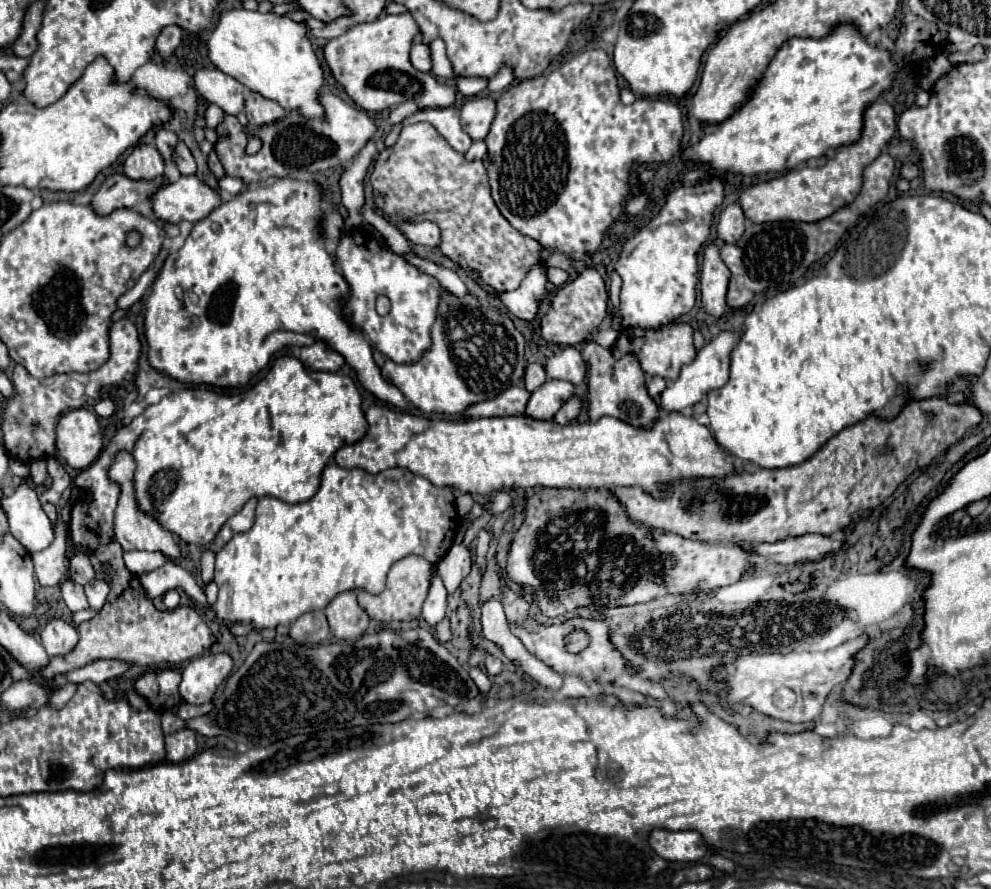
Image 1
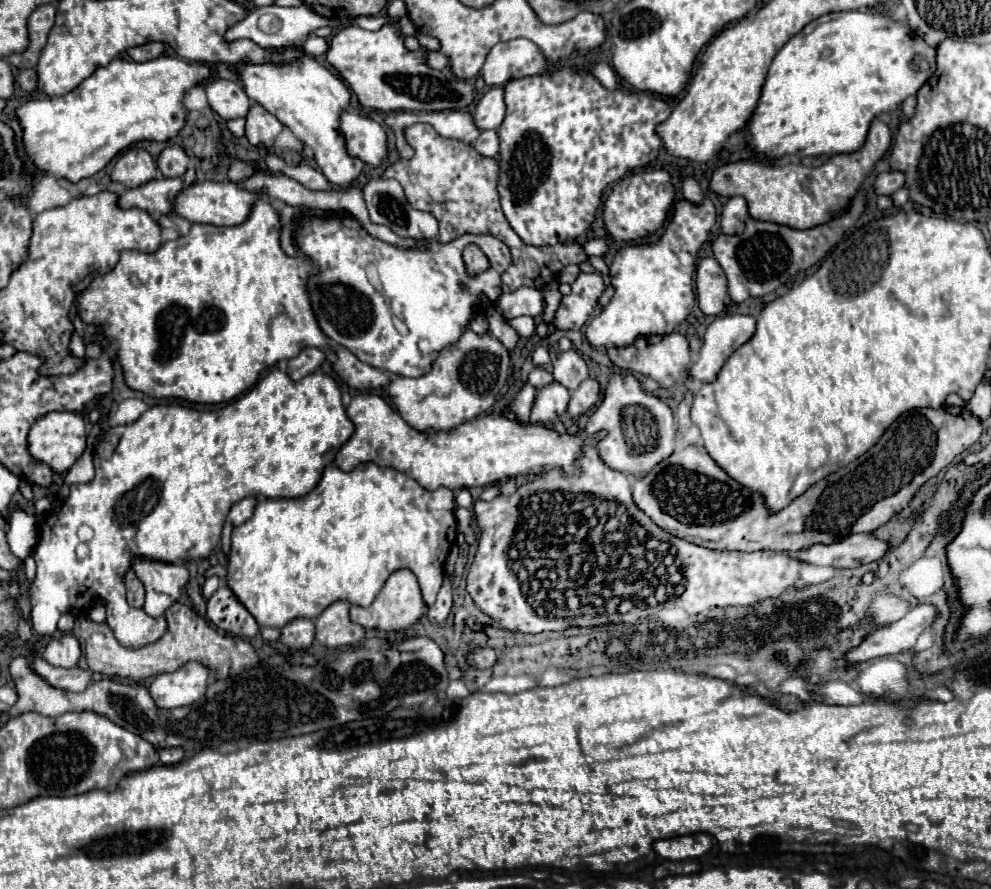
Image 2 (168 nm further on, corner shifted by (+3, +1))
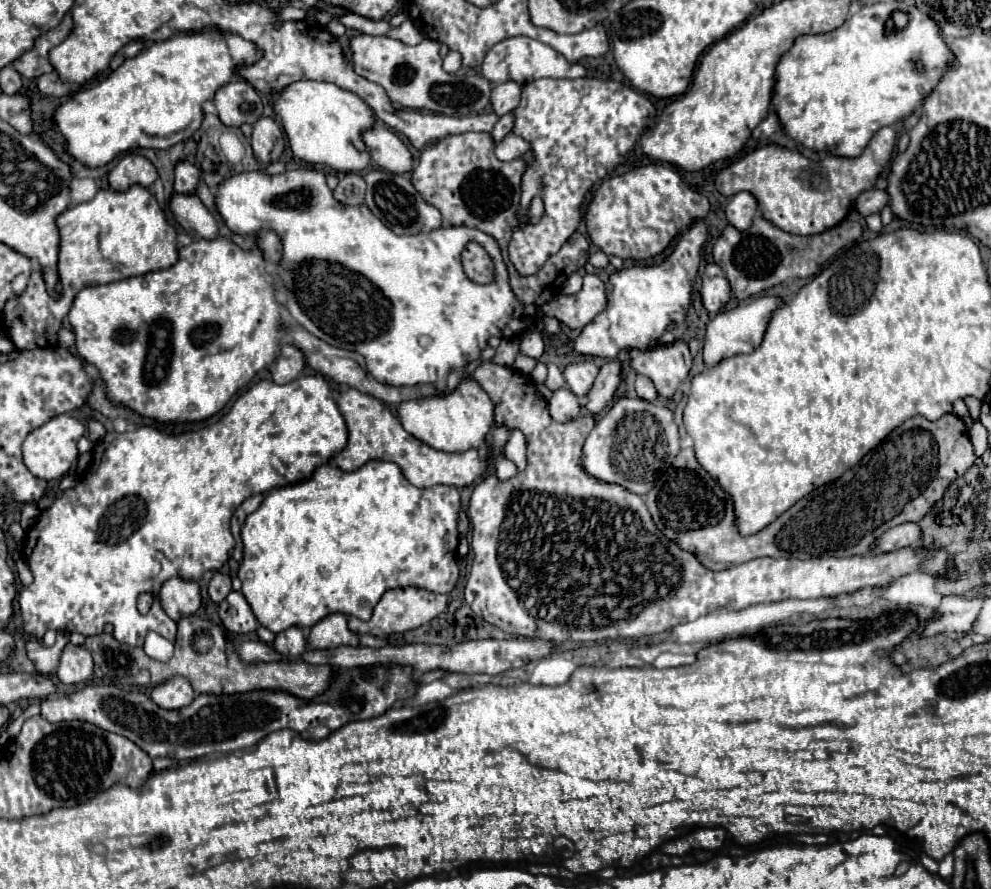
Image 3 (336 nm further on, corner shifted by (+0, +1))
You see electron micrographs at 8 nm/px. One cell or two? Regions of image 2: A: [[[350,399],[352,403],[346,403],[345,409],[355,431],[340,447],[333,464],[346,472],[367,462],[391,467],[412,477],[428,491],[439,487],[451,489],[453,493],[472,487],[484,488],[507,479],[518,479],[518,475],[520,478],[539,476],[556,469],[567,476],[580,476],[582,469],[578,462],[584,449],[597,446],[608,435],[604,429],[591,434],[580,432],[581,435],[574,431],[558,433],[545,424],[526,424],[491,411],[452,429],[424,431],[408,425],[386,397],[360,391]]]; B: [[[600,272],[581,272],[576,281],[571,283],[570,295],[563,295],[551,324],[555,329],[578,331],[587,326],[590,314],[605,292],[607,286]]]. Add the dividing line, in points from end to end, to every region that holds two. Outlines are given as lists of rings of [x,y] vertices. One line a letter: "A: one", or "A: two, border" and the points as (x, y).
A: one
B: one

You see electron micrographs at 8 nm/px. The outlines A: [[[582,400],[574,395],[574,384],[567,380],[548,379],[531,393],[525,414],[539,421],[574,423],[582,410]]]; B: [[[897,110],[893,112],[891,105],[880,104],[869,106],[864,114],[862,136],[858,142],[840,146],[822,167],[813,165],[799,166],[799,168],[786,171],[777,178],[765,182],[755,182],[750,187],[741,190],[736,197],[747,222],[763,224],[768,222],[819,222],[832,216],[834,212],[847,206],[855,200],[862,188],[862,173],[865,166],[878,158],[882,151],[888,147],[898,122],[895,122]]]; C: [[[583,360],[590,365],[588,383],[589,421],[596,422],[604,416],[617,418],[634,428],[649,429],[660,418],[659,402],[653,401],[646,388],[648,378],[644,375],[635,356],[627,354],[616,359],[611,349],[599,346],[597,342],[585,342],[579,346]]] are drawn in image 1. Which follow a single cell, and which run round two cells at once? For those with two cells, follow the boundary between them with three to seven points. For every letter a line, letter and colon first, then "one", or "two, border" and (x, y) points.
A: two, border (573, 394), (554, 414), (552, 419)
B: one
C: one

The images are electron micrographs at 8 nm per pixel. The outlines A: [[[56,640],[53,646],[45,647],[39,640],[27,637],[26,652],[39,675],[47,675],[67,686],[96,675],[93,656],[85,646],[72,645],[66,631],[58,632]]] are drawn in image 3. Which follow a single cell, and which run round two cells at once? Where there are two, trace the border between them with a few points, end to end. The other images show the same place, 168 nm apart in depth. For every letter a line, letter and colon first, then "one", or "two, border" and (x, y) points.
A: two, border (69, 642), (60, 654), (55, 678)

